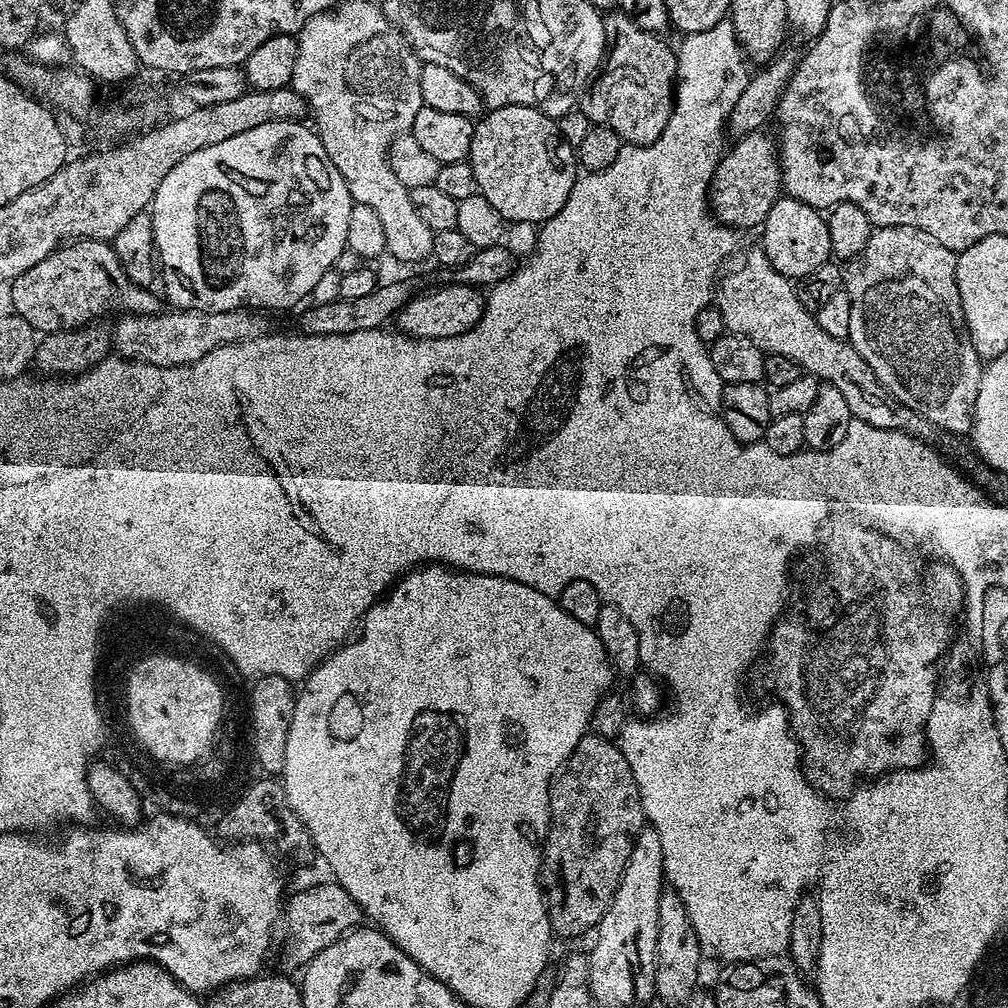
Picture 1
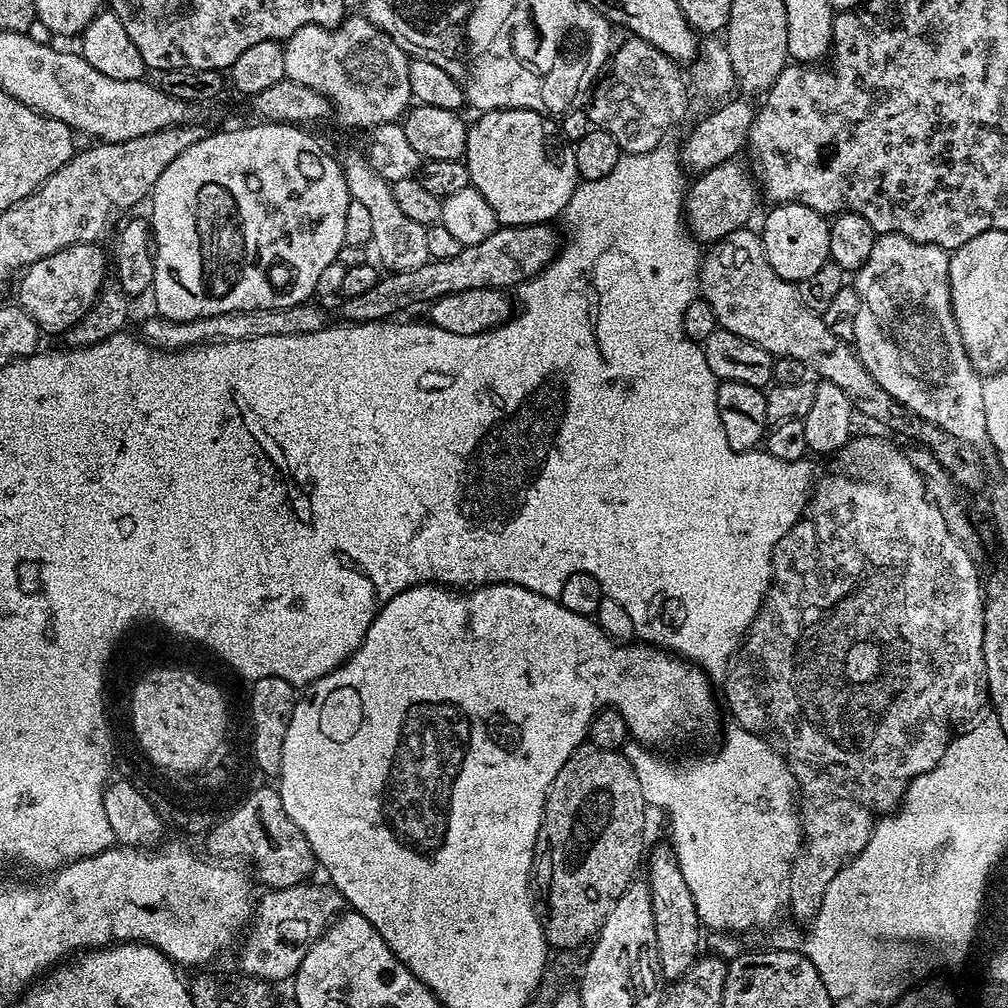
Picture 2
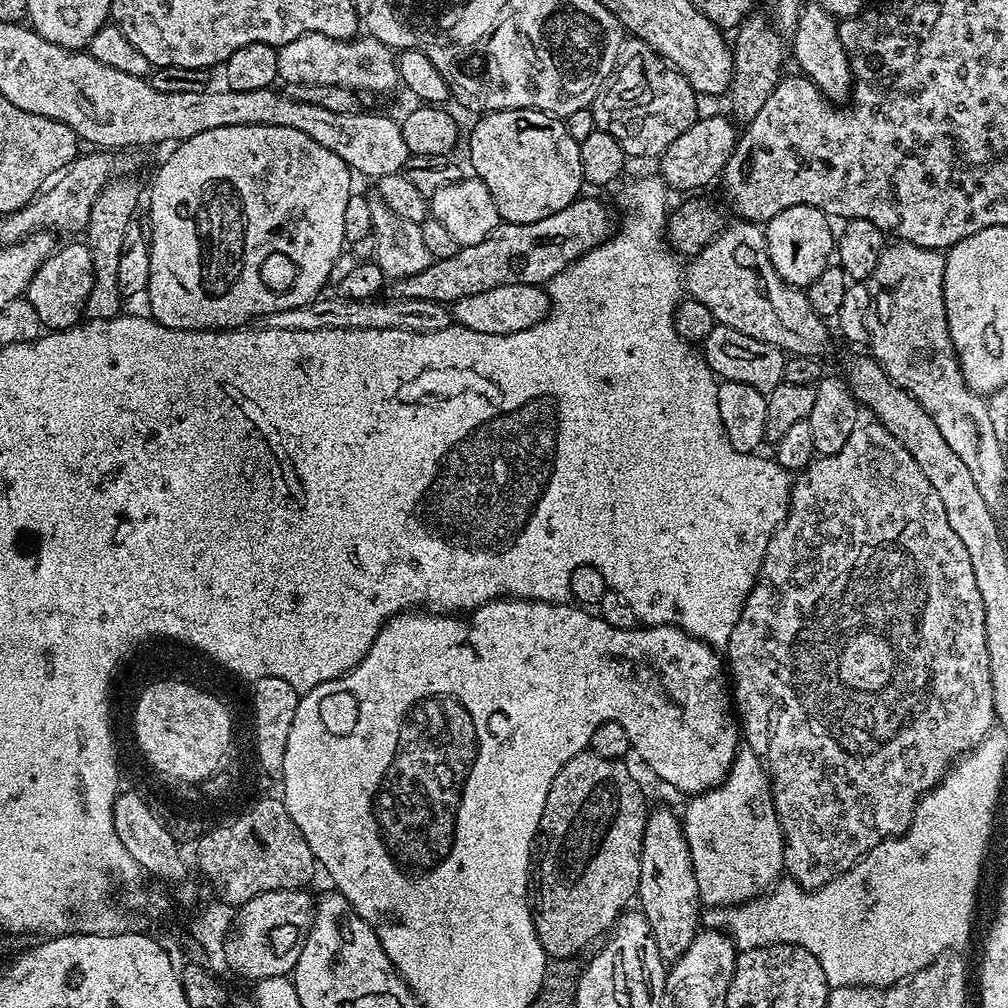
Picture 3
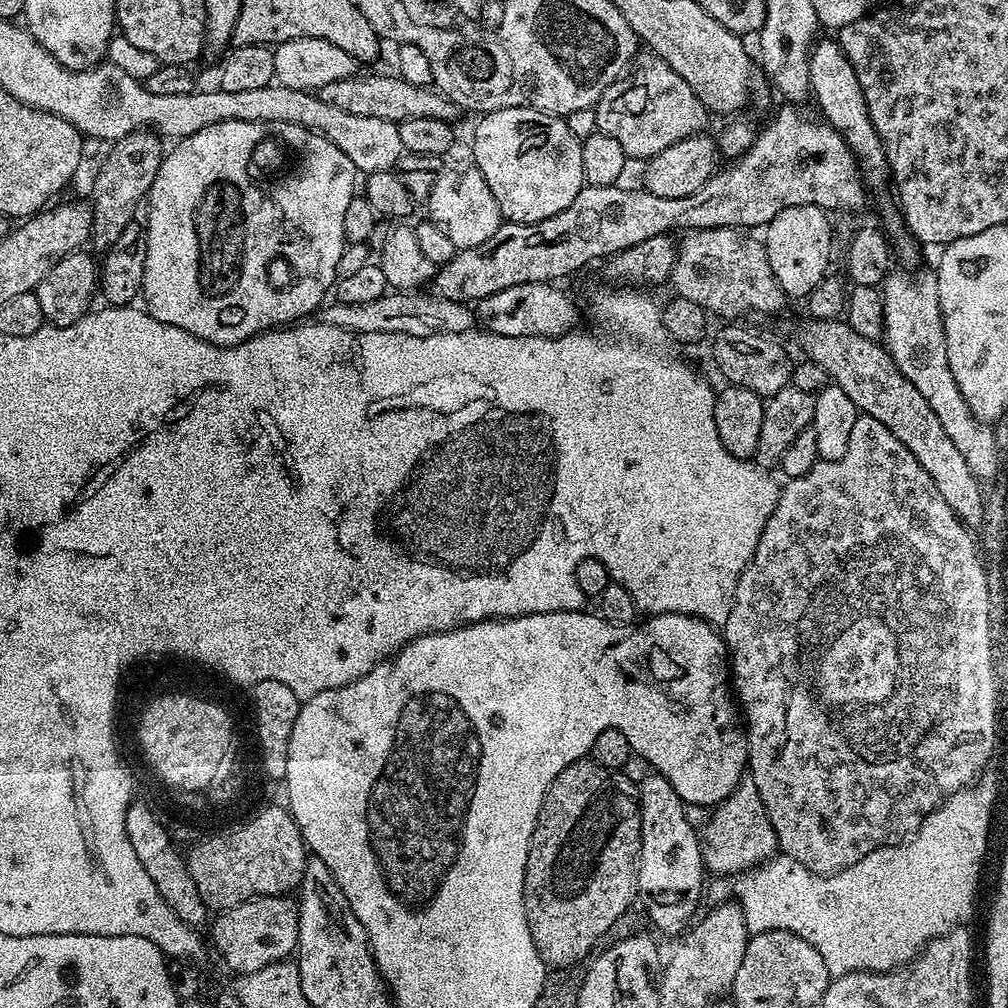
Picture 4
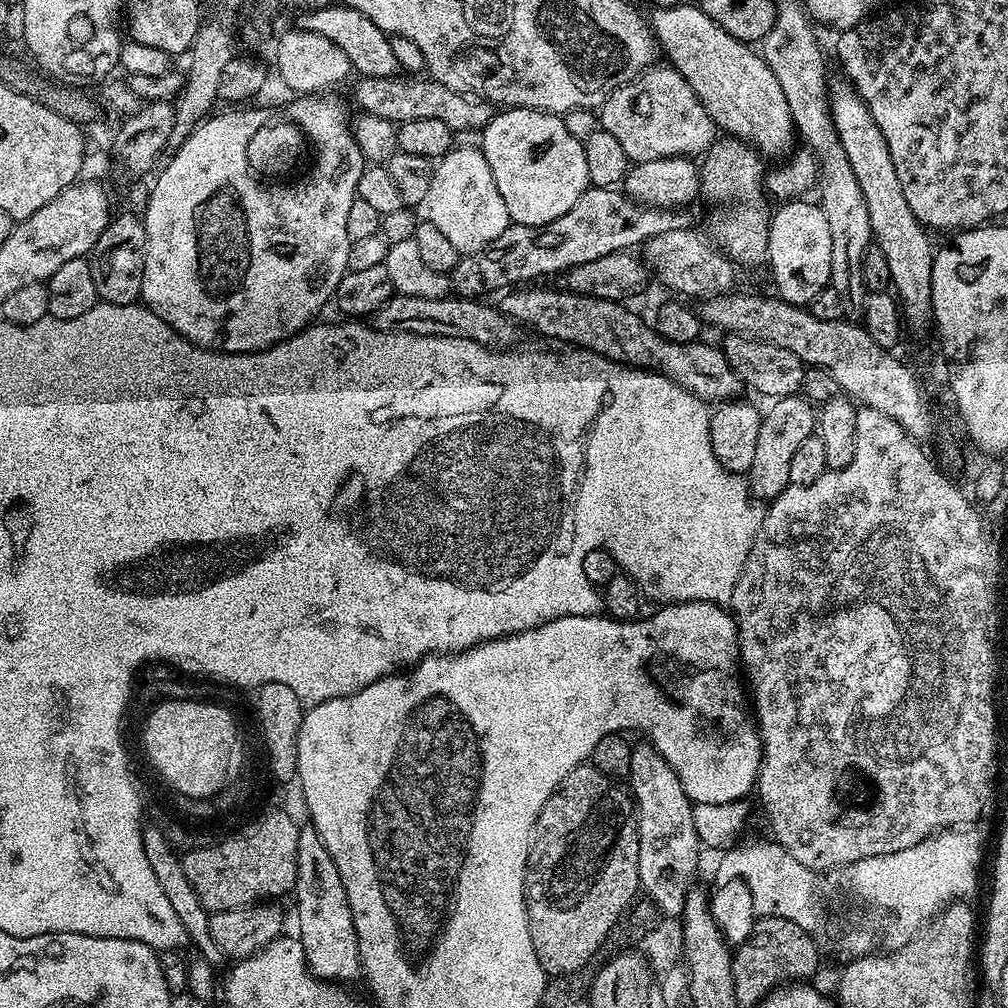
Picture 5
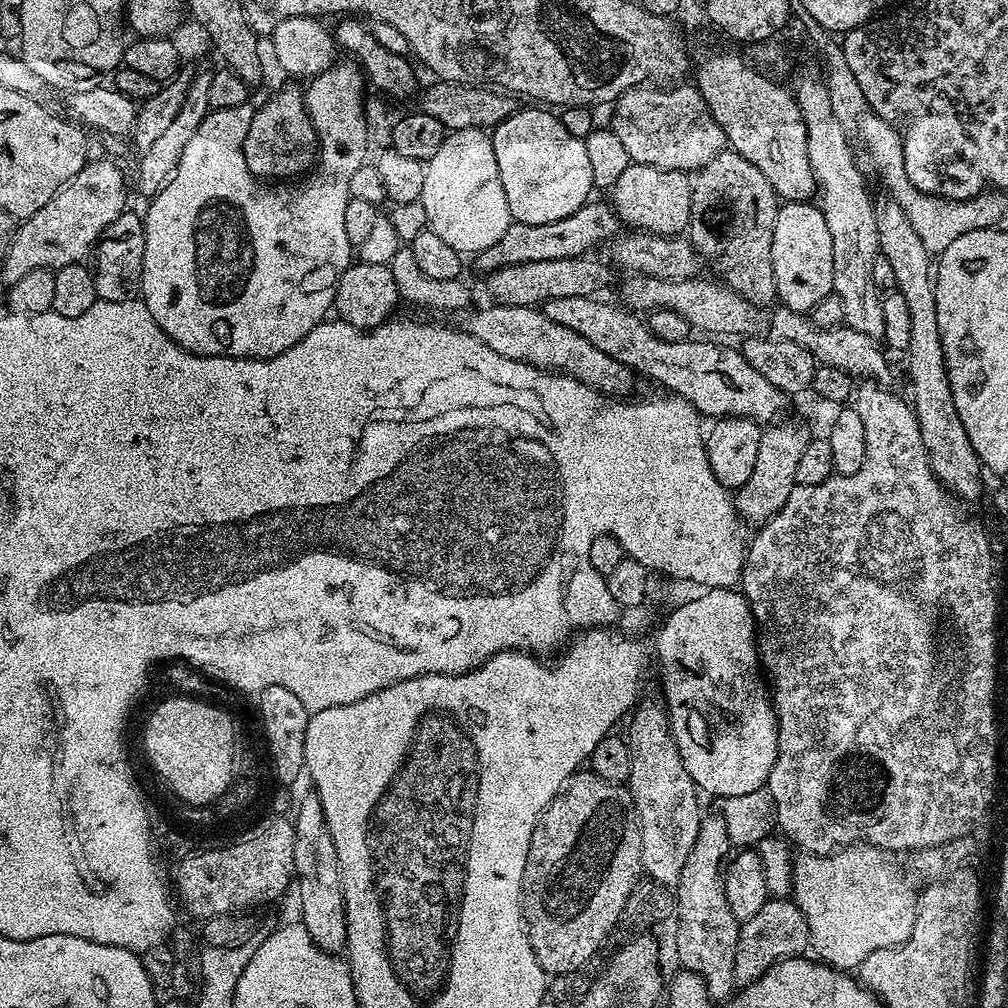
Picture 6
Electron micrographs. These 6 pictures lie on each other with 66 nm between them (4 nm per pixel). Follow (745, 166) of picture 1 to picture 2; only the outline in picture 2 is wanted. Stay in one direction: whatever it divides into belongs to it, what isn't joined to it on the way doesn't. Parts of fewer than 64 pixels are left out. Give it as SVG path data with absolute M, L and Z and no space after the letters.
M739 159L727 160L708 172L701 172L695 177L693 186L691 183L687 189L684 218L689 232L701 245L715 245L740 228L747 228L753 223L752 215L755 214L760 200L762 201L762 192L753 173L747 167L744 169L740 163Z

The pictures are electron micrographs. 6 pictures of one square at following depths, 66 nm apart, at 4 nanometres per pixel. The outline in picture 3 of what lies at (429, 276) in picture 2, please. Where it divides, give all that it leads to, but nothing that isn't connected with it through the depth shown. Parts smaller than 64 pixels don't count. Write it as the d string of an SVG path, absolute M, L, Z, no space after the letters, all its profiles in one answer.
M585 195L570 206L529 224L506 224L500 222L496 229L477 245L460 247L450 258L433 260L426 270L393 280L390 284L391 295L397 300L422 298L426 302L438 302L445 306L457 304L470 294L486 294L494 286L511 284L547 285L566 266L570 266L582 254L594 250L613 231L608 221L608 208L600 200Z

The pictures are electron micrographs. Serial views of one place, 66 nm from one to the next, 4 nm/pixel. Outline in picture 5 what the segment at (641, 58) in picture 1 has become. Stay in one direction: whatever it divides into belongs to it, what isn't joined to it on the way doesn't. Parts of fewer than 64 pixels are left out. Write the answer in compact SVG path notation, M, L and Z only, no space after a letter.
M671 66L644 69L630 82L618 86L598 108L601 129L614 134L629 161L641 164L671 156L699 157L718 139L716 124L690 90L690 82Z

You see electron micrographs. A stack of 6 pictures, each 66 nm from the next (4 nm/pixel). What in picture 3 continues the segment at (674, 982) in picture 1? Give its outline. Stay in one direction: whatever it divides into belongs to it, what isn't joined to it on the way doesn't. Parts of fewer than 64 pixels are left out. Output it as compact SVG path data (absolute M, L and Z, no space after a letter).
M660 808L657 812L655 809L646 822L640 855L638 908L648 919L654 942L658 942L658 954L665 962L677 960L679 956L686 954L690 942L694 942L701 927L702 905L684 825L681 817L677 813L675 816L668 808Z

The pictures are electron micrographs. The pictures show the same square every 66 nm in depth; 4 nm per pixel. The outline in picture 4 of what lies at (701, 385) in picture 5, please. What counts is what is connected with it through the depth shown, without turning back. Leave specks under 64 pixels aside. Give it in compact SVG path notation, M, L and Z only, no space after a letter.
M526 282L522 286L510 286L507 290L498 290L498 294L490 294L486 299L475 305L477 321L487 331L495 336L509 336L510 338L522 338L523 336L565 336L577 327L580 320L580 312L576 304L560 289L551 283L539 284L538 282Z

